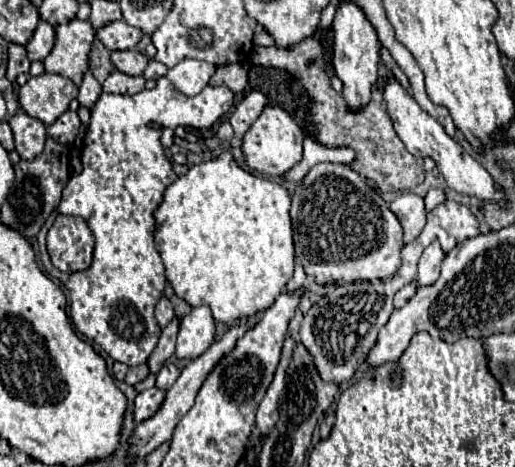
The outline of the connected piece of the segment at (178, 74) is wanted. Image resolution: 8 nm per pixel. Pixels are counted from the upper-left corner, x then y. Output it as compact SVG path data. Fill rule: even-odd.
M184 59L176 67L172 67L166 77L170 79L176 91L192 97L192 95L198 95L208 85L214 71L216 67L212 67L210 63L204 63L198 59Z

